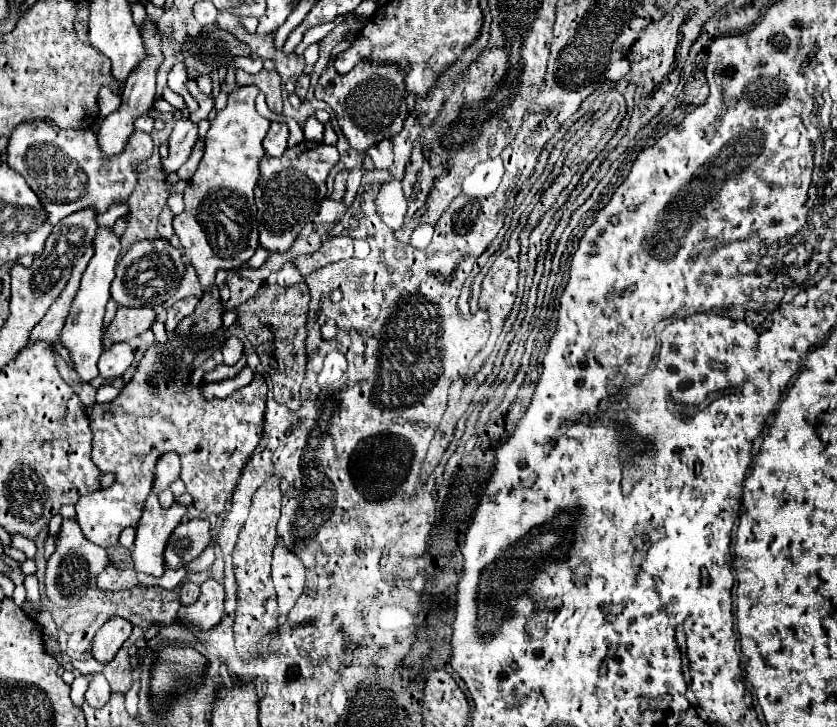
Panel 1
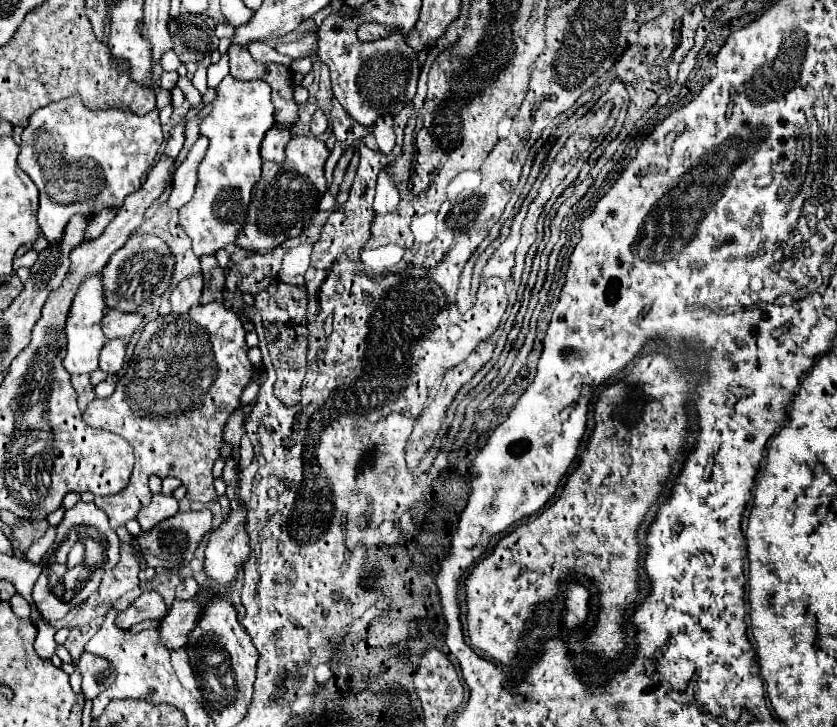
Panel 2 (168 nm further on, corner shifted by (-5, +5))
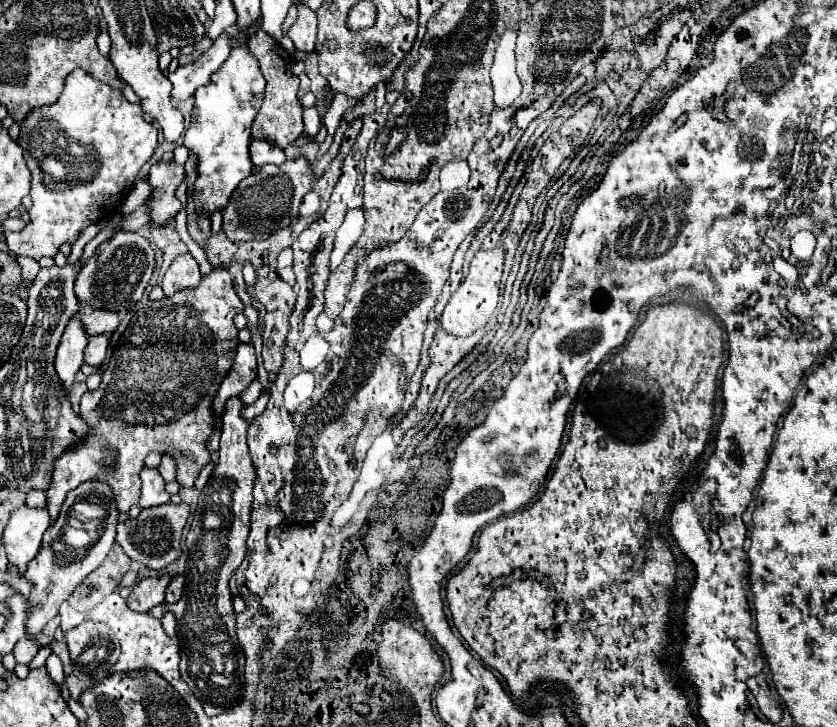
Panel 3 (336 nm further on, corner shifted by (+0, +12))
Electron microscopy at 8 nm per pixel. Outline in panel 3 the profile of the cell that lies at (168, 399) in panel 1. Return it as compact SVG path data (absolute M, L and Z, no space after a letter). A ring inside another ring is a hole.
M215 268L209 276L203 276L199 286L193 290L181 290L167 300L163 298L159 302L145 304L137 310L127 330L123 332L119 344L113 348L107 370L101 374L103 380L99 388L93 392L85 392L81 398L79 414L91 426L91 436L81 446L69 450L55 462L51 488L47 490L47 510L51 514L51 522L59 516L61 504L65 502L69 490L91 480L107 482L115 496L117 510L129 512L129 508L139 502L139 472L143 470L143 460L149 452L171 456L177 464L177 482L183 488L195 486L201 468L209 464L207 438L211 436L215 426L213 396L233 366L235 350L239 344L239 330L233 324L233 316L239 312L243 312L243 302L235 294L233 278L225 268ZM110 449L119 450L119 462L113 466L105 466L105 454Z

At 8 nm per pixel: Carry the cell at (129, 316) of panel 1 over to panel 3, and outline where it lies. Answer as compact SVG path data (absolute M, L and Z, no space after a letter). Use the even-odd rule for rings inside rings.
M83 304L81 310L77 312L77 316L81 318L85 332L89 336L97 336L97 334L113 334L119 326L119 316L115 312L109 310L99 310L93 306Z

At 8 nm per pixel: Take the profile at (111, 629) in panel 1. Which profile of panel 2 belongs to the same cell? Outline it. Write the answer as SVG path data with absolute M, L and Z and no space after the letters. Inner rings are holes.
M144 591L126 611L120 613L116 619L116 625L122 629L130 629L136 623L142 623L146 619L162 619L166 615L166 603L156 591Z

